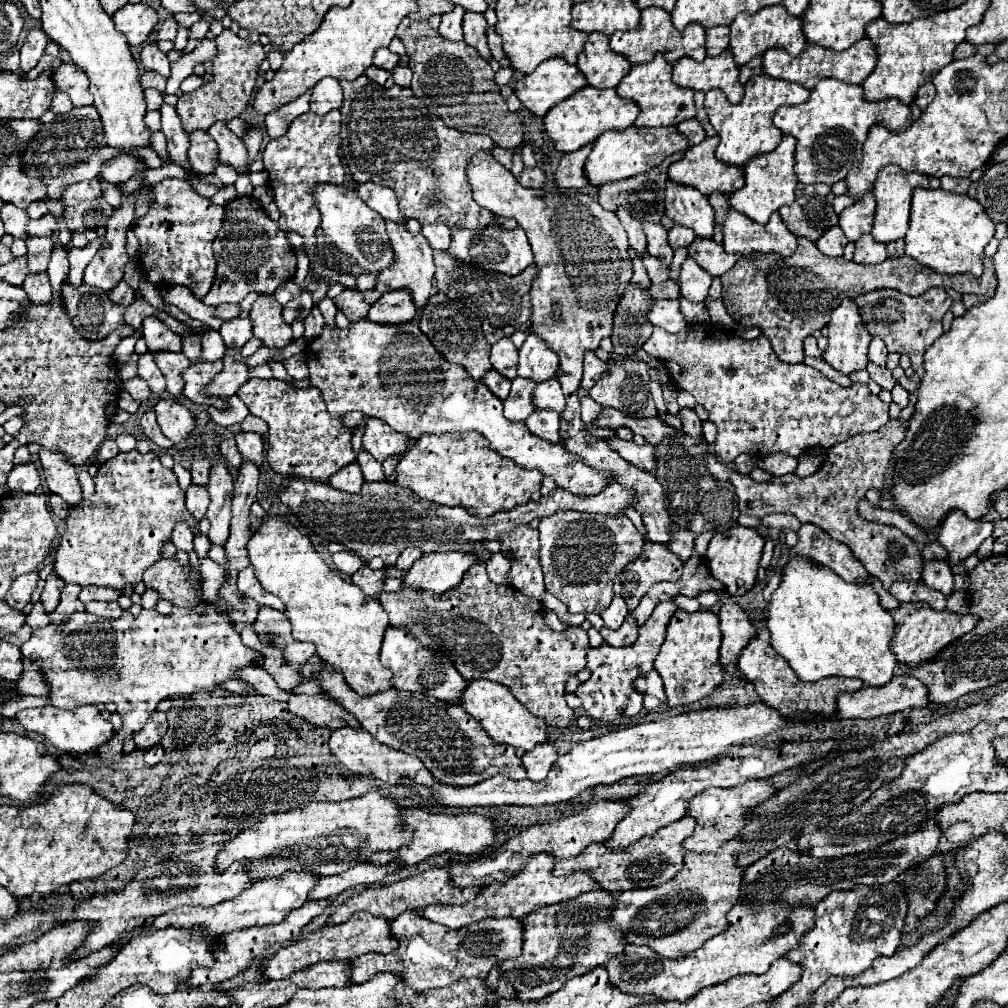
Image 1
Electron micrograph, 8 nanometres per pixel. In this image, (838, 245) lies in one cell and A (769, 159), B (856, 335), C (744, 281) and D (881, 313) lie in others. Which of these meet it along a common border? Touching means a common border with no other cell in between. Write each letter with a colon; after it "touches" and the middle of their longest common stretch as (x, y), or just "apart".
A: apart
B: apart
C: touches (824, 253)
D: apart

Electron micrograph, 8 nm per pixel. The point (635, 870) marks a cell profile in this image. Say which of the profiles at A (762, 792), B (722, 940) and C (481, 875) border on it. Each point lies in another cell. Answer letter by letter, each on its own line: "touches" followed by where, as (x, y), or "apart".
A: touches (692, 831)
B: apart
C: touches (581, 852)

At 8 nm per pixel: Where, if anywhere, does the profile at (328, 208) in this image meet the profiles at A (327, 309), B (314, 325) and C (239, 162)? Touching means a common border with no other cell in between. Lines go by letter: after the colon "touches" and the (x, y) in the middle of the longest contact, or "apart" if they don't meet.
A: apart
B: apart
C: apart

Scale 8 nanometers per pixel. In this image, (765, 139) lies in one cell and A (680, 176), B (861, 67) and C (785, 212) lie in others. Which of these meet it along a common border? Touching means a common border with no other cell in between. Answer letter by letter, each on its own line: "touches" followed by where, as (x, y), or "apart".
A: touches (719, 159)
B: touches (787, 81)
C: apart

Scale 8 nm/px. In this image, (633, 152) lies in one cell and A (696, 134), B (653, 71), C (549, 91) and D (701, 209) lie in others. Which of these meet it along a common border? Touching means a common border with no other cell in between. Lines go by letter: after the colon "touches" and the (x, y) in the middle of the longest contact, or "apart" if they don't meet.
A: touches (683, 135)
B: touches (654, 127)
C: apart
D: apart

